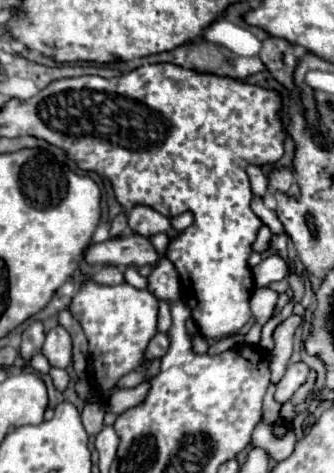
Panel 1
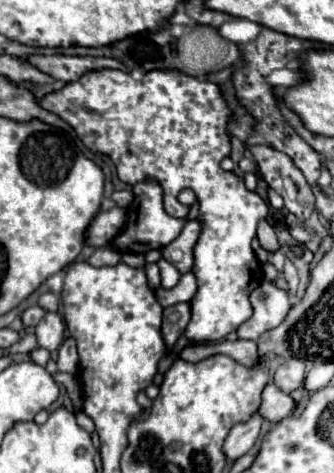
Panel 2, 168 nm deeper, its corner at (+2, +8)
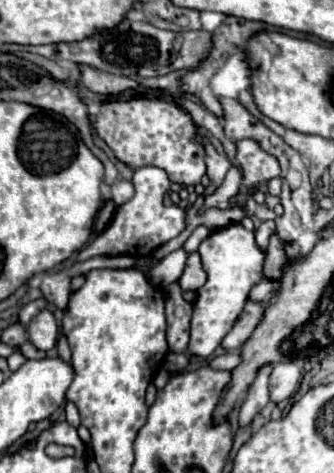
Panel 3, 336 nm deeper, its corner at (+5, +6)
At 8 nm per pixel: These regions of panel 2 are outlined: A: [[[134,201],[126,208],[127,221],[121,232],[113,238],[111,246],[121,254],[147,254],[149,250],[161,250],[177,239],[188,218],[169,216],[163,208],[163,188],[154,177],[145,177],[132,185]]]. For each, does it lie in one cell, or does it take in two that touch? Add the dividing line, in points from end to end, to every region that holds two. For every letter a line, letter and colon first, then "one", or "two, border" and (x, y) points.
A: one

